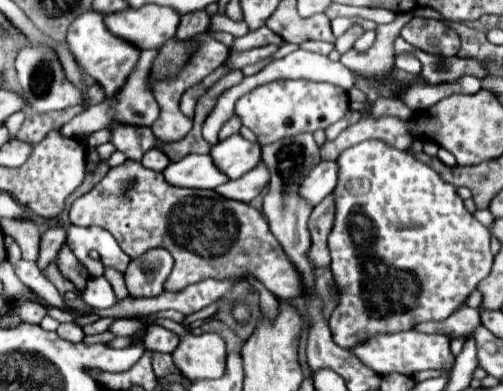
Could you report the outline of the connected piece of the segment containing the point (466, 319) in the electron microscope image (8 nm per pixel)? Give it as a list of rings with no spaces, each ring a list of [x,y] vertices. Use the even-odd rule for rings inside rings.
[[[463,305],[447,319],[435,323],[419,323],[419,327],[415,329],[421,333],[439,333],[449,339],[457,339],[457,337],[471,337],[479,325],[481,325],[479,311]]]

